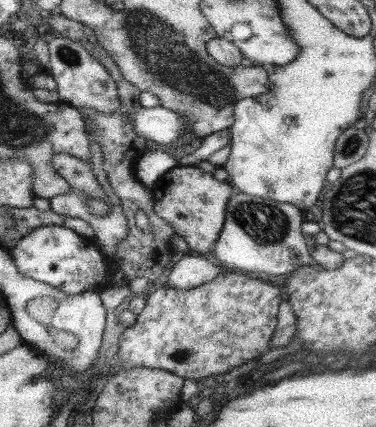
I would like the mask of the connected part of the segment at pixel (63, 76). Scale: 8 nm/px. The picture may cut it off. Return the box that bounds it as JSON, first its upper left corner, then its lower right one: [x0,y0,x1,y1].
[47,35,119,113]

